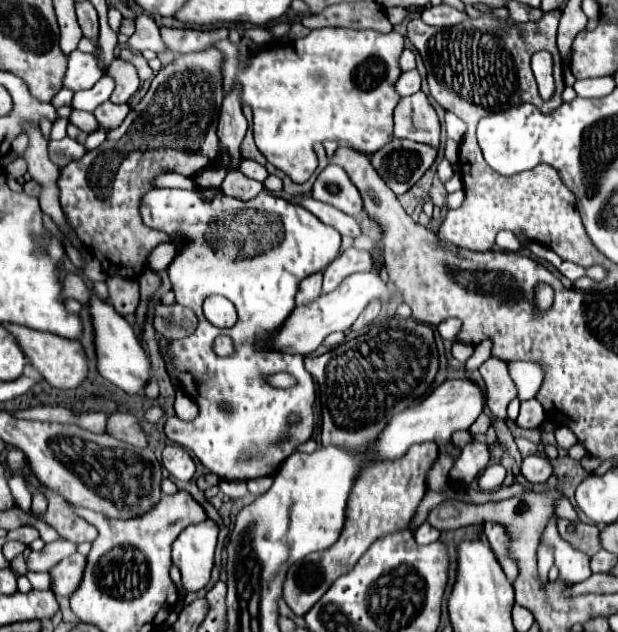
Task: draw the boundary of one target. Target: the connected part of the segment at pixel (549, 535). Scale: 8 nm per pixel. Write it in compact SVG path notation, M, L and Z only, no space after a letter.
M556 517L546 525L544 535L542 535L540 541L542 541L542 543L548 543L550 547L554 547L554 555L556 555L554 565L558 565L560 577L562 577L568 585L580 583L580 581L584 581L584 579L588 579L588 577L592 575L588 555L576 551L574 547L570 547L570 545L558 535L558 531L556 531Z

